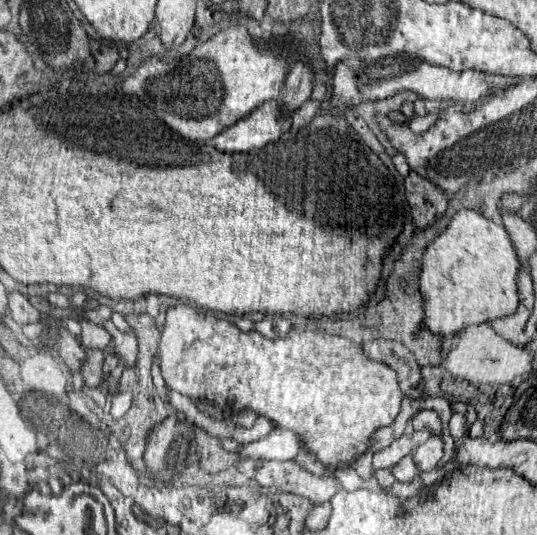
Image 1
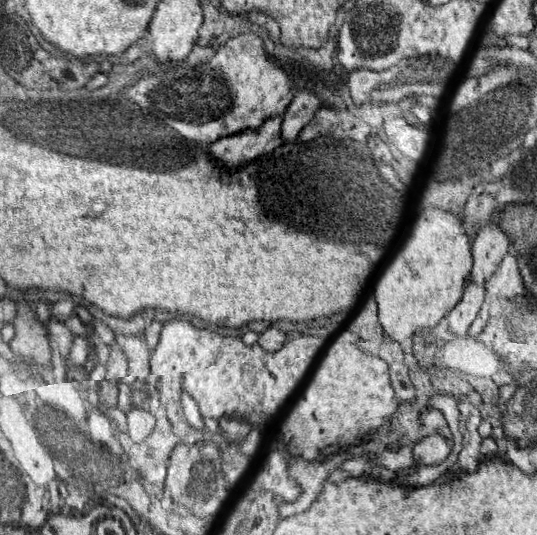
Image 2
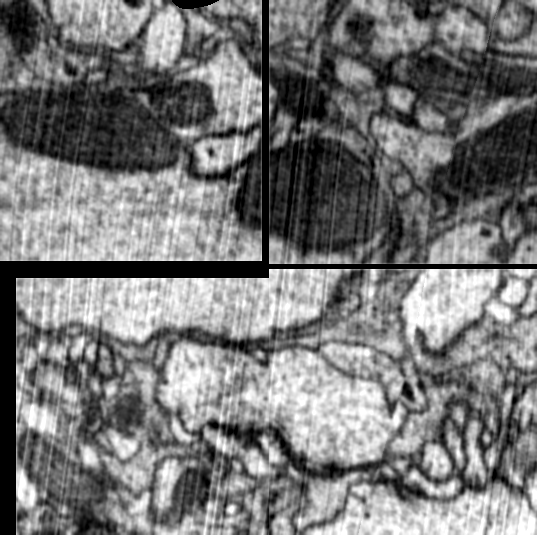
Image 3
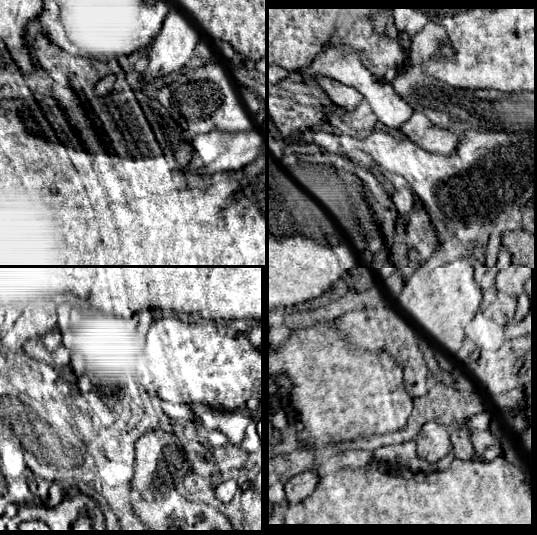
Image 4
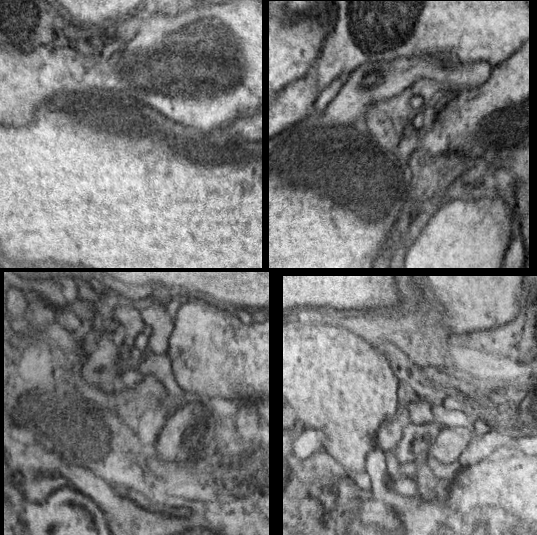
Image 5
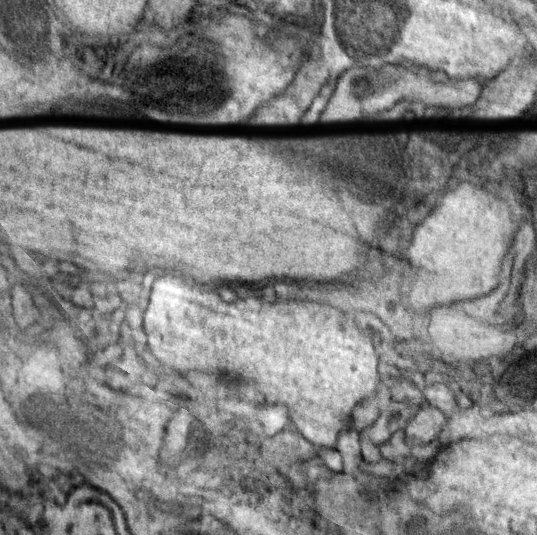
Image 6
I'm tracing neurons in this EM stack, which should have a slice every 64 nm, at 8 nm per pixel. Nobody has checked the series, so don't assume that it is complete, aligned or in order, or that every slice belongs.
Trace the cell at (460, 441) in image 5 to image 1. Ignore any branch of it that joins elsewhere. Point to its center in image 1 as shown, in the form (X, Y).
(431, 452)

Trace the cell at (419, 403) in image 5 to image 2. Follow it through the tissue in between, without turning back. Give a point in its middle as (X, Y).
(433, 419)

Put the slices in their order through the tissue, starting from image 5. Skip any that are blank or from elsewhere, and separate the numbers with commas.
5, 6, 1, 2, 3, 4

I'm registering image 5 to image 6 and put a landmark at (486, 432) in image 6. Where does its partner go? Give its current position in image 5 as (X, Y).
(504, 455)

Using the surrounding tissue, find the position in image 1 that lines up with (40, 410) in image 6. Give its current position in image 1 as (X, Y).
(40, 402)

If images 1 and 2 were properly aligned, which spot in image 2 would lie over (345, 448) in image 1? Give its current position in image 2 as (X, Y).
(330, 441)

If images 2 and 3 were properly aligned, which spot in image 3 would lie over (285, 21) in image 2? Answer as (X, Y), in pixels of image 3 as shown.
(273, 18)

